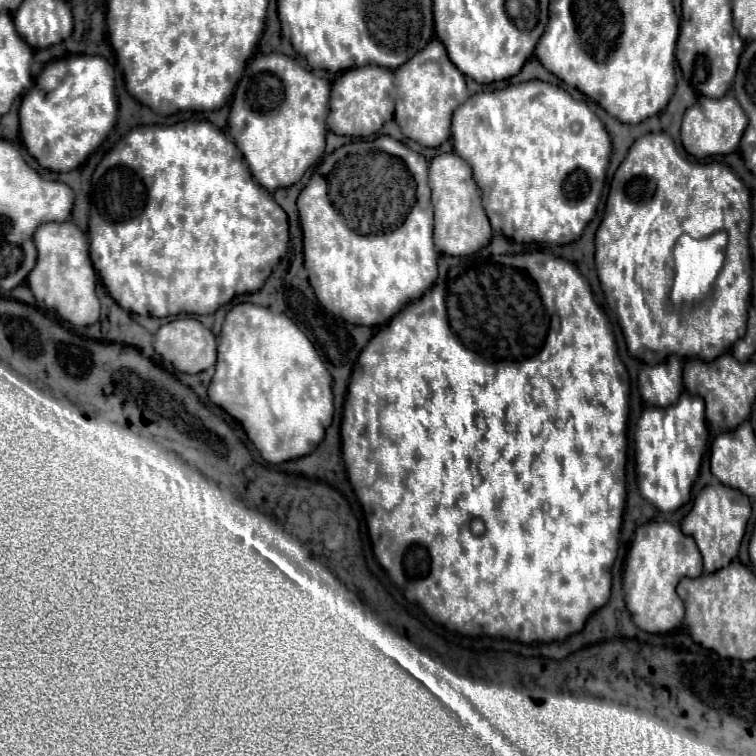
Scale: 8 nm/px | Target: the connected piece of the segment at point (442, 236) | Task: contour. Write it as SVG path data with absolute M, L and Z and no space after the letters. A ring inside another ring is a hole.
M456 152L434 156L430 162L430 188L434 206L434 244L438 252L448 256L468 256L490 242L490 222L482 208L472 168L466 160L462 160Z

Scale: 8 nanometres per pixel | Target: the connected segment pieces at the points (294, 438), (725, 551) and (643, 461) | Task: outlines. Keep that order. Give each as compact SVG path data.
M238 304L226 314L218 338L218 362L208 388L208 398L242 424L262 458L272 464L310 454L322 442L334 416L332 376L312 342L284 312L274 314L270 308L256 304Z
M712 480L698 492L692 510L686 514L682 522L682 532L696 540L704 556L704 572L720 570L722 566L728 566L736 558L740 542L746 532L748 518L750 518L750 500L740 490L724 486L718 480Z
M684 392L680 400L668 408L646 408L636 428L636 480L642 498L654 504L660 512L674 512L682 504L686 504L690 500L692 484L698 476L704 448L706 448L706 418L704 418L702 398Z

